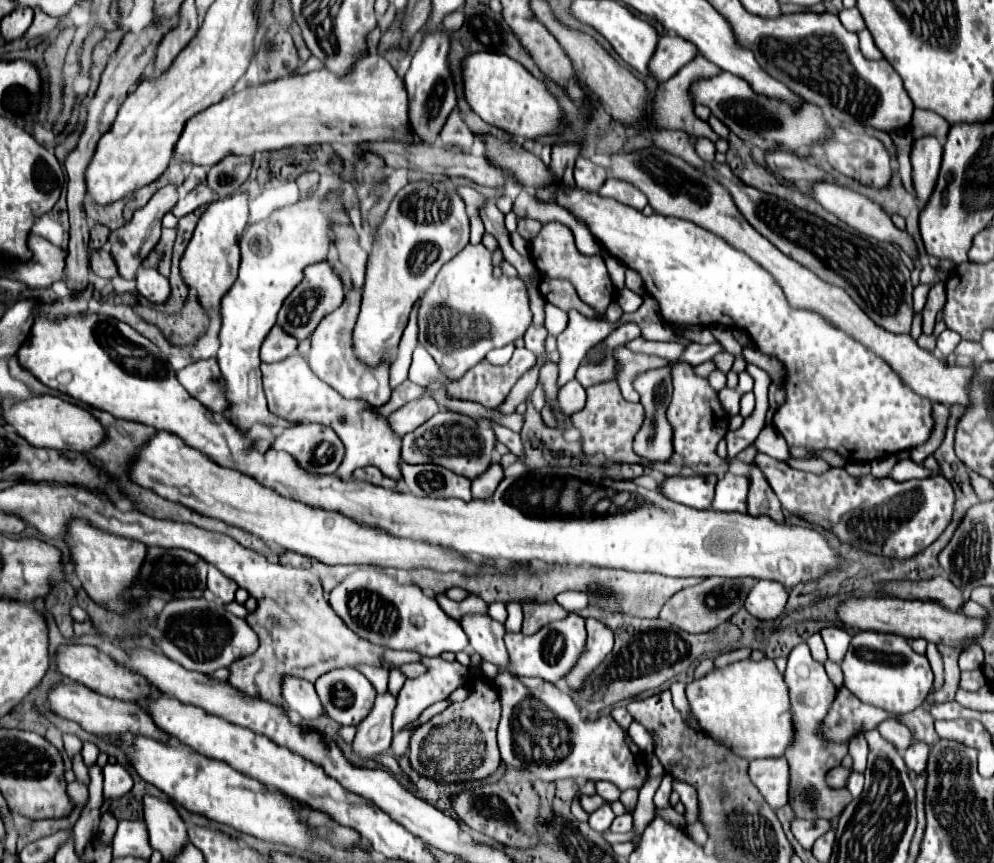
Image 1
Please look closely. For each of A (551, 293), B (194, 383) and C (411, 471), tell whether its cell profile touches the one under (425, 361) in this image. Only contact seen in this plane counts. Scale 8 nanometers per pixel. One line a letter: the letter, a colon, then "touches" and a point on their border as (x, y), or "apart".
A: apart
B: apart
C: apart

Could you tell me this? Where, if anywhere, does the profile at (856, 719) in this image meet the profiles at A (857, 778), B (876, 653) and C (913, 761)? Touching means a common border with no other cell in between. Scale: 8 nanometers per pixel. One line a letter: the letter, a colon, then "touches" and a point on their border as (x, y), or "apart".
A: apart
B: touches (868, 703)
C: apart

